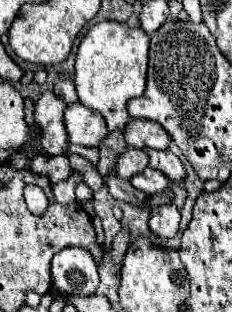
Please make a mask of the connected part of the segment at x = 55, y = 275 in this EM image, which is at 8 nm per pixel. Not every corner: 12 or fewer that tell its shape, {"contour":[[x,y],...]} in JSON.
{"contour":[[84,248],[52,258],[52,286],[90,296],[98,266]]}

